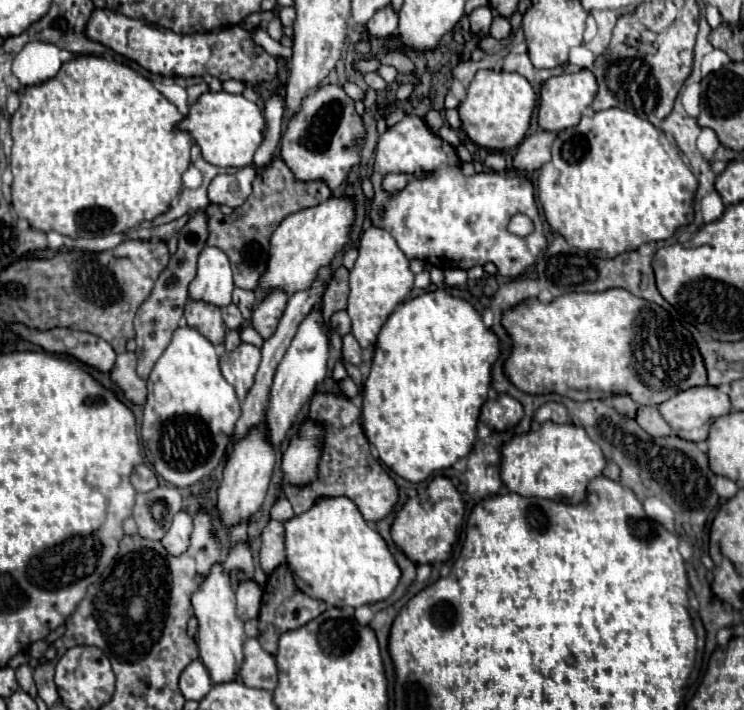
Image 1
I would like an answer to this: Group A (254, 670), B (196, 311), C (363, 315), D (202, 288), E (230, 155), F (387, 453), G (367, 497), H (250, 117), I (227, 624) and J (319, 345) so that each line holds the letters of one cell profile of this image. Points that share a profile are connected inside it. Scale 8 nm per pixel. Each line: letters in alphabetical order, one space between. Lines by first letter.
A
B
C
D
E H
F
G
I
J

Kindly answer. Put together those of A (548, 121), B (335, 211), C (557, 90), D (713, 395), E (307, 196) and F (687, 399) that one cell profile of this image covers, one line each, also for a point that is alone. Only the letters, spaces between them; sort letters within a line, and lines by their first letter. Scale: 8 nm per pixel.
A C
B
D F
E

